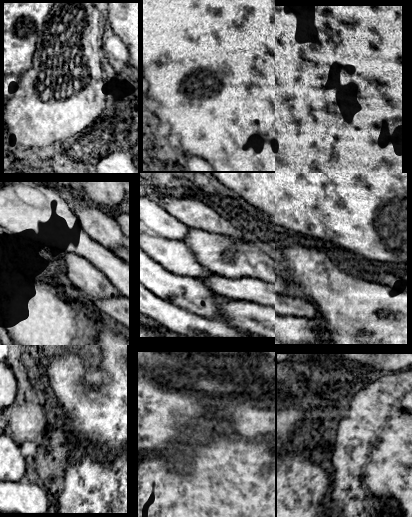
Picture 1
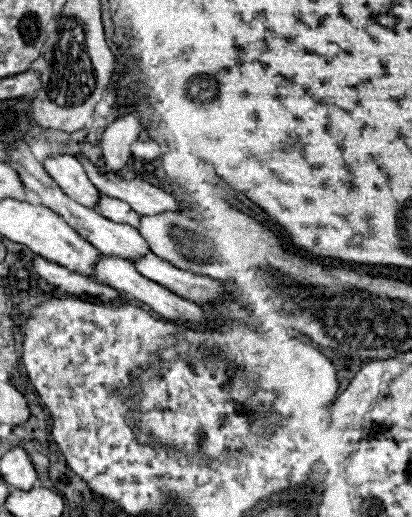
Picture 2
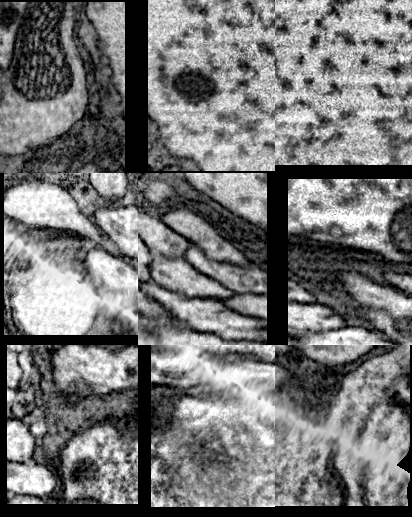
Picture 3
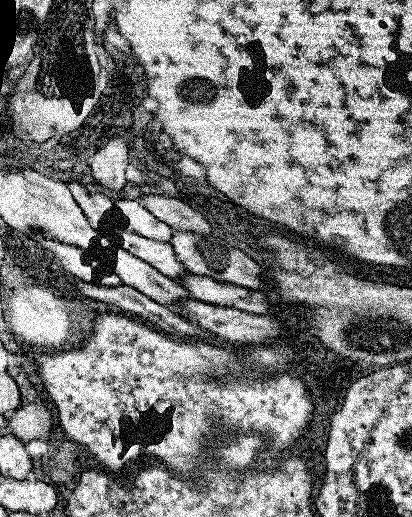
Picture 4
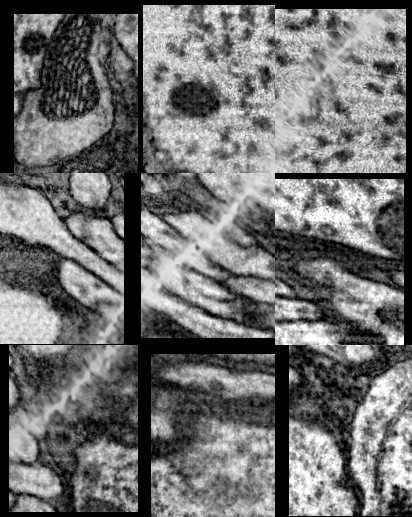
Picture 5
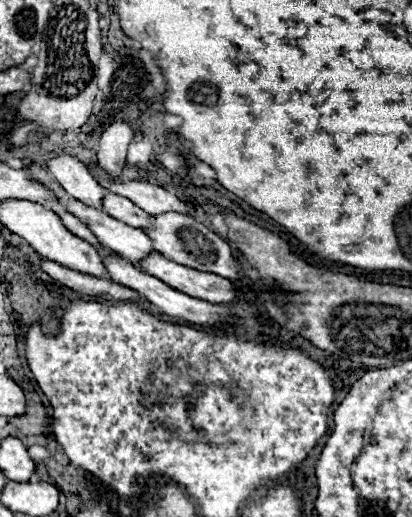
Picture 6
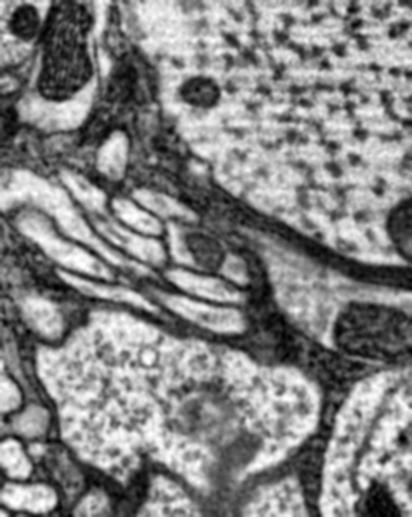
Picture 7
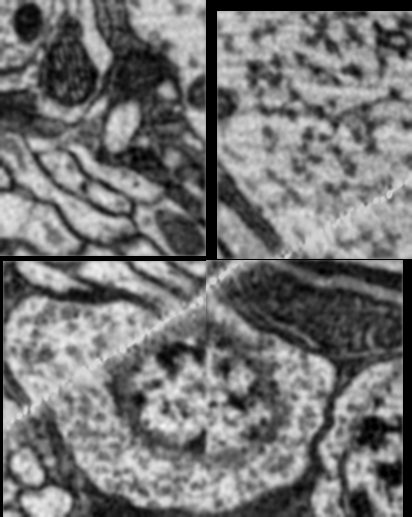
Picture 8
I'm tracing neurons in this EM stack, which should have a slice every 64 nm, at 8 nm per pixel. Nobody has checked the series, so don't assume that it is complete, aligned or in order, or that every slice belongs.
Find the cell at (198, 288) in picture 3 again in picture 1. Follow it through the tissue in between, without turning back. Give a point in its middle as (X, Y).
(172, 255)

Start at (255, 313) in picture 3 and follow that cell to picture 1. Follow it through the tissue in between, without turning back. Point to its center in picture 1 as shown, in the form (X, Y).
(271, 295)

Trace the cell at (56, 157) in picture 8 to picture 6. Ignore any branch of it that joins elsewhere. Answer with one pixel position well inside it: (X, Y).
(71, 173)

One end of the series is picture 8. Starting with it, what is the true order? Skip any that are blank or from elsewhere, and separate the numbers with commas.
8, 2, 6, 7, 4, 1, 5, 3

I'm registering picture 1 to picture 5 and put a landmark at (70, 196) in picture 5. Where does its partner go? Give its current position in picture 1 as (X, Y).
(84, 199)

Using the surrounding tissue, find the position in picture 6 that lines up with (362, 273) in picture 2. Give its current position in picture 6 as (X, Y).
(364, 279)

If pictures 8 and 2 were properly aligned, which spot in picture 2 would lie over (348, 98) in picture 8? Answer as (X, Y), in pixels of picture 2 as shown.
(342, 78)

